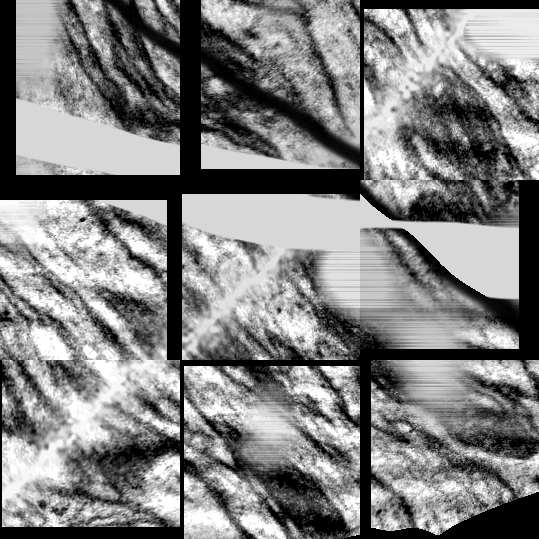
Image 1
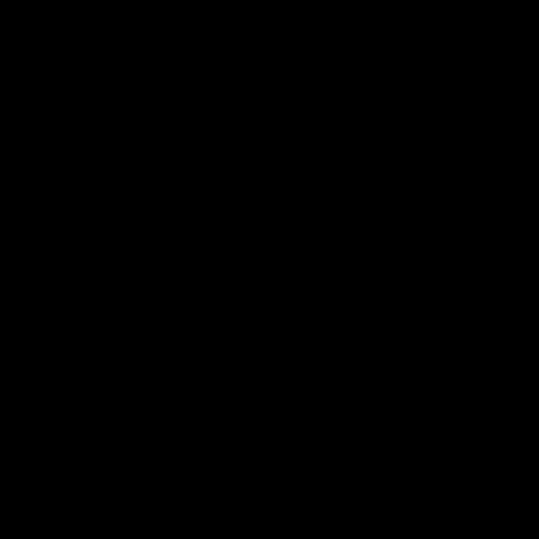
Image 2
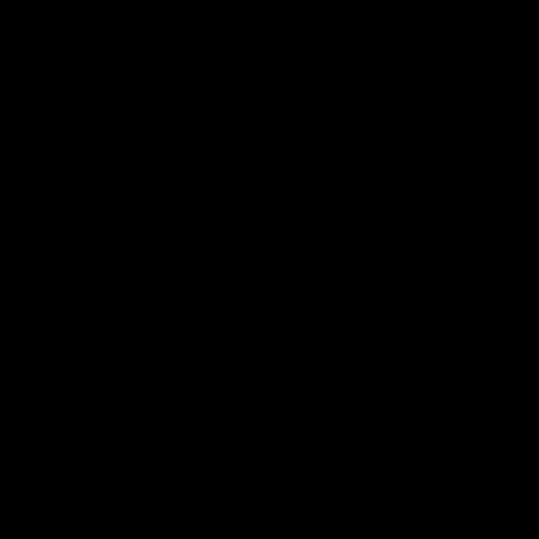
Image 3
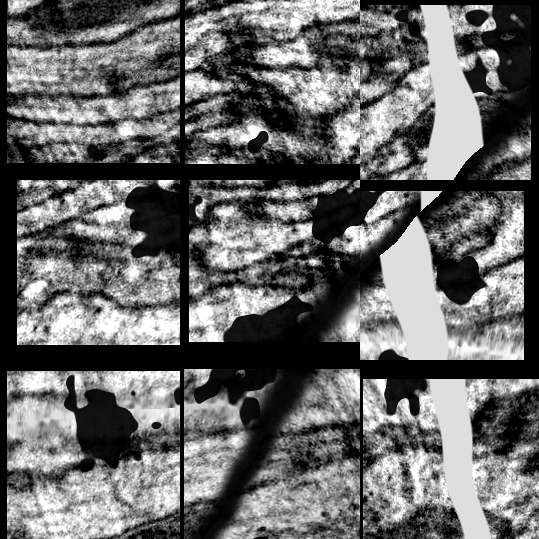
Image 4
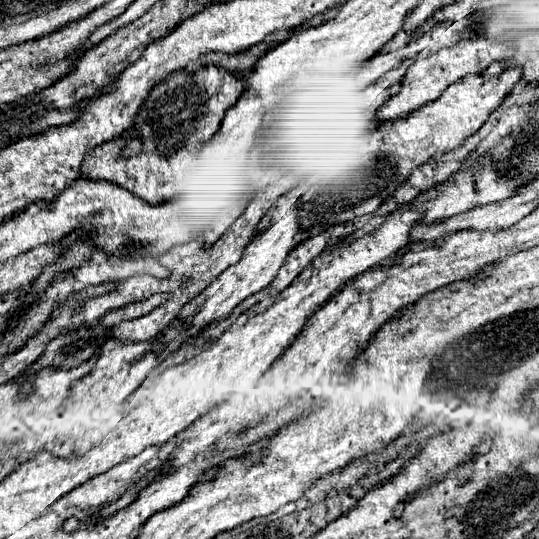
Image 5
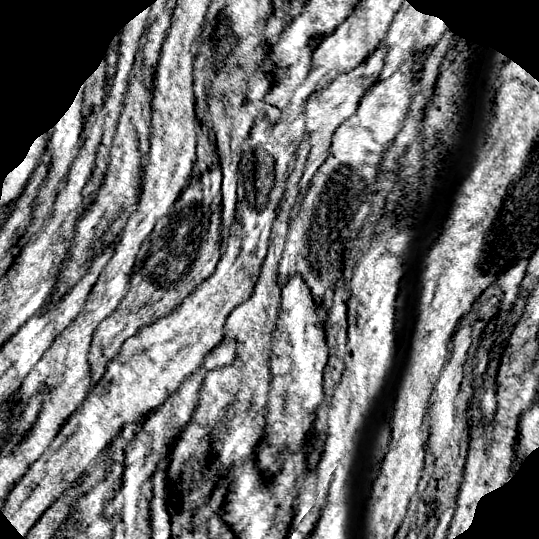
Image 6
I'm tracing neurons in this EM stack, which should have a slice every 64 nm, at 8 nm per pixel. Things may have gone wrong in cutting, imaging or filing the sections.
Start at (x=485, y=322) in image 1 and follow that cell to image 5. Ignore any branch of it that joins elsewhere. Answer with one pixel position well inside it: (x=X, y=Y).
(x=426, y=79)

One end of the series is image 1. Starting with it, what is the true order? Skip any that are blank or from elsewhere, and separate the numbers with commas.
1, 6, 5, 4

